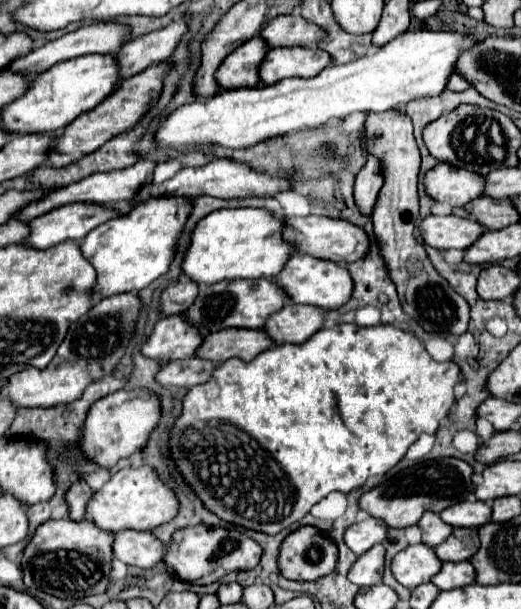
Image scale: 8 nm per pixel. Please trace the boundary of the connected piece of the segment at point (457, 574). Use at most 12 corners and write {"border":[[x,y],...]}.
{"border":[[468,561],[444,563],[432,583],[440,591],[474,583]]}

